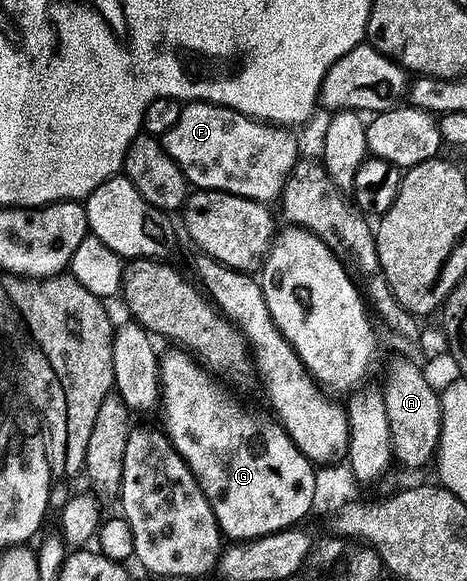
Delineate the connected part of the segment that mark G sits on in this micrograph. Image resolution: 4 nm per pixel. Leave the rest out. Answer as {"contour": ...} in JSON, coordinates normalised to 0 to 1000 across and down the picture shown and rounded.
{"contour":[[[383,597],[368,602],[368,608],[351,606],[340,623],[340,642],[349,649],[345,713],[349,711],[349,725],[358,730],[353,744],[426,826],[428,838],[460,881],[475,923],[495,935],[557,931],[563,924],[634,909],[657,888],[666,890],[679,845],[679,807],[623,761],[615,740],[578,716],[572,719],[555,711],[535,711],[469,657],[475,654],[428,628],[407,608]]]}

